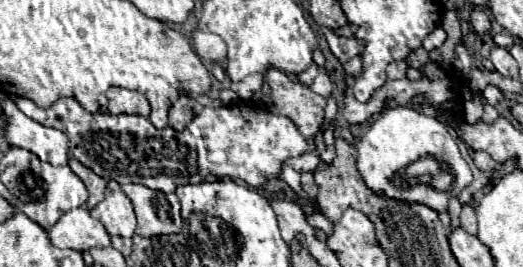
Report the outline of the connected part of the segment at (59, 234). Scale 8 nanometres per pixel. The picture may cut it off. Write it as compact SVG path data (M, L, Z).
M85 207L67 211L51 229L47 229L51 243L59 249L87 251L91 247L109 247L109 233L89 215Z

